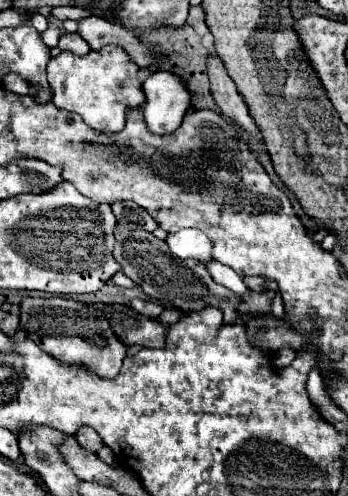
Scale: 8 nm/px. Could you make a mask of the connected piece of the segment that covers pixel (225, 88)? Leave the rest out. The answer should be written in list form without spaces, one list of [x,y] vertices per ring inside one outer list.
[[[215,53],[207,55],[207,75],[211,81],[213,99],[219,105],[221,113],[225,117],[233,119],[237,125],[241,125],[247,133],[257,133],[259,129],[257,129],[255,121],[249,117],[249,109],[247,109],[243,97],[239,95],[235,83],[227,75],[223,61]]]

